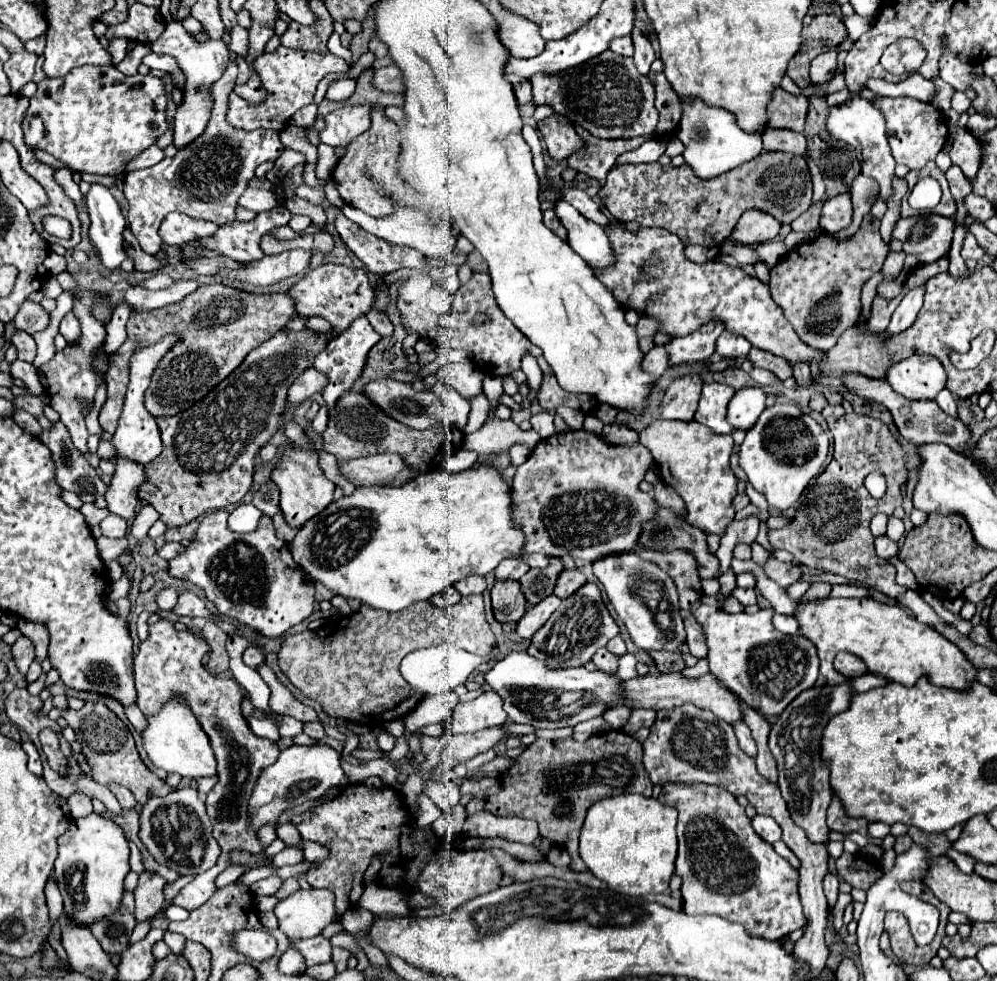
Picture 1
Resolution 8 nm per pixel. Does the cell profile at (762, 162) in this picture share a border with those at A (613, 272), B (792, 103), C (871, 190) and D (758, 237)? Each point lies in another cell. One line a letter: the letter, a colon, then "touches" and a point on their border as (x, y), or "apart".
A: touches (667, 231)
B: apart
C: apart
D: touches (755, 209)

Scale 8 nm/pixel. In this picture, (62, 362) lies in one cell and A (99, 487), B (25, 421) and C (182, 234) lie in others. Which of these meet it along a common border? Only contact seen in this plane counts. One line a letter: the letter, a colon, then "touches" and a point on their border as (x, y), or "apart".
A: touches (70, 437)
B: apart
C: apart

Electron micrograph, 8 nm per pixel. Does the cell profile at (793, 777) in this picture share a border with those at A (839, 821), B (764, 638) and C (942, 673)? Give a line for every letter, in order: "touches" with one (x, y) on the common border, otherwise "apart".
A: touches (825, 814)
B: touches (804, 690)
C: touches (835, 685)

